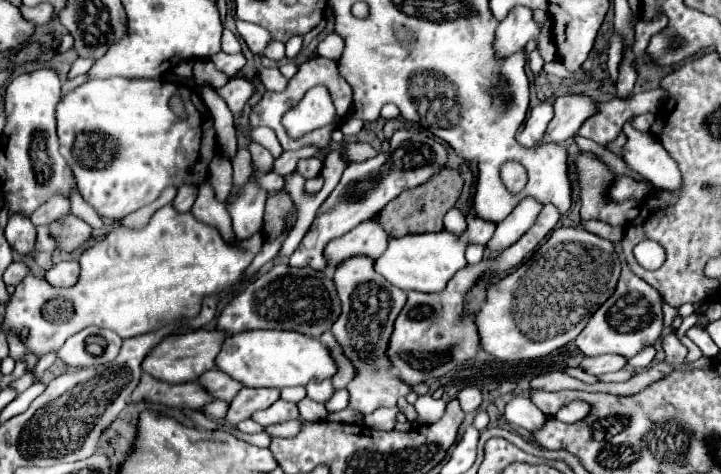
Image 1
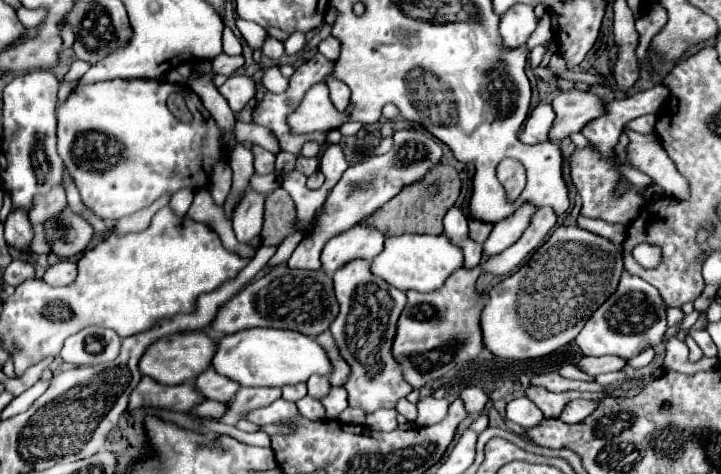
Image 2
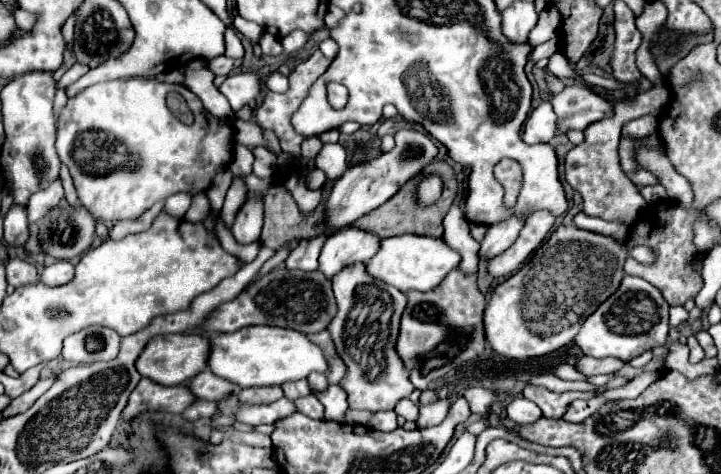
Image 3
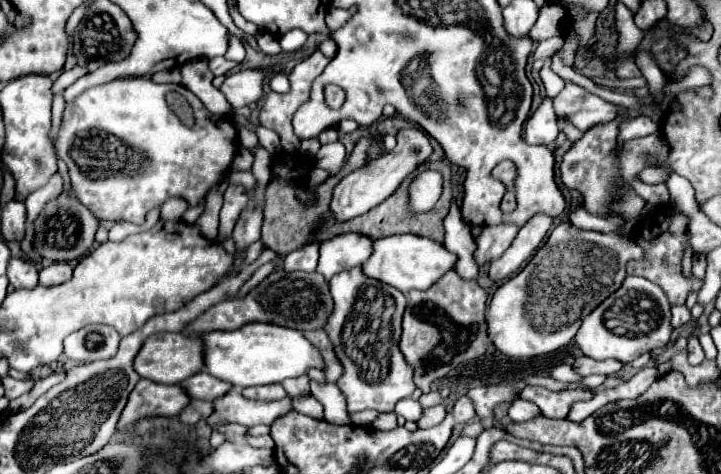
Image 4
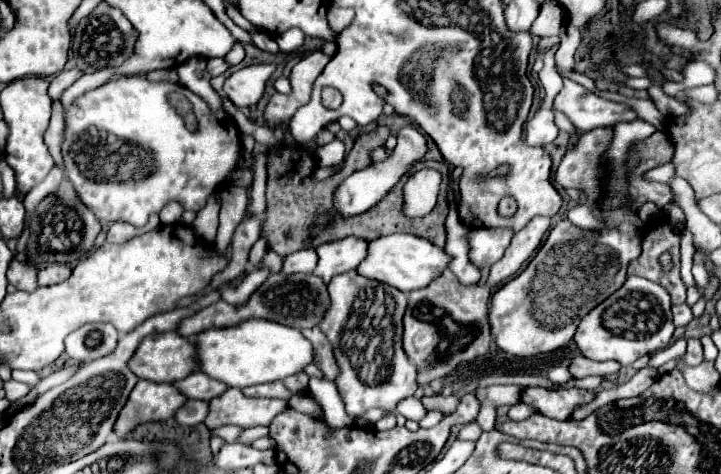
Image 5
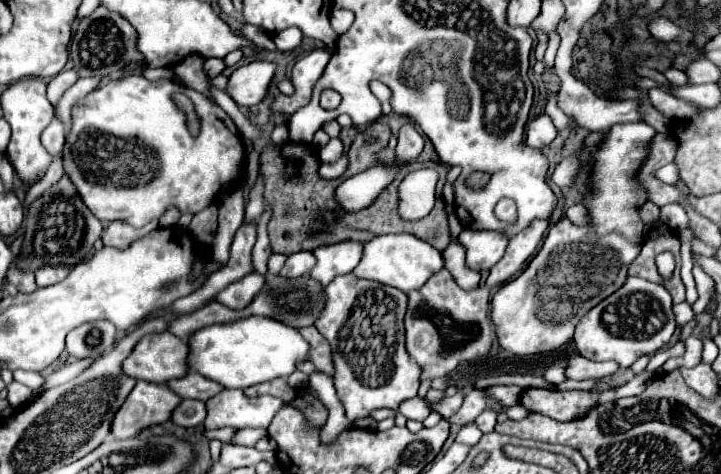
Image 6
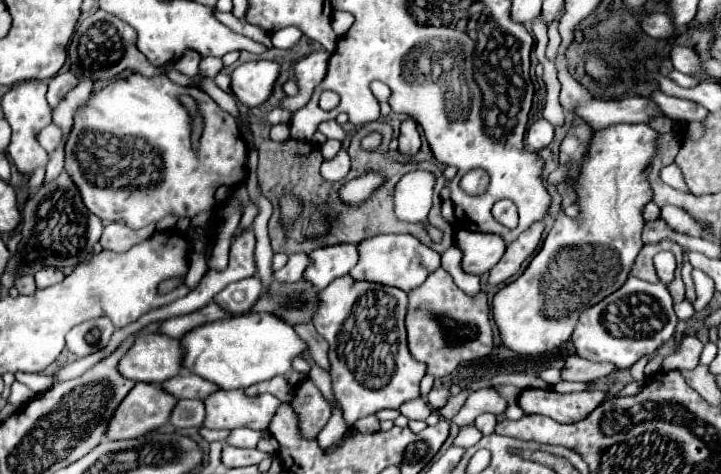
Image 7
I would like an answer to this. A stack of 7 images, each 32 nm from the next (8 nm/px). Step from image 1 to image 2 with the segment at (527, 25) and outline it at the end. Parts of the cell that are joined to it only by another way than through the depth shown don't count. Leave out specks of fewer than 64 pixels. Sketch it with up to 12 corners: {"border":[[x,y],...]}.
{"border":[[514,4],[502,16],[504,46],[526,44],[538,18],[530,4]]}

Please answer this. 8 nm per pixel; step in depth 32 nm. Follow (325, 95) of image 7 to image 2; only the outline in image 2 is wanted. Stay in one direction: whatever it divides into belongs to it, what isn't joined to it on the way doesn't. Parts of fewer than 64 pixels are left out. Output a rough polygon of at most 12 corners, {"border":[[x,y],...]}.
{"border":[[330,76],[326,84],[339,112],[350,103],[350,89]]}

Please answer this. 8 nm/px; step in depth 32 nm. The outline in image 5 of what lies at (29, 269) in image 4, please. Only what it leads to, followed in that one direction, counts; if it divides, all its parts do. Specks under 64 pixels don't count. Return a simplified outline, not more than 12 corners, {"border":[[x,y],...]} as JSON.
{"border":[[12,260],[8,282],[18,290],[32,292],[36,270]]}

